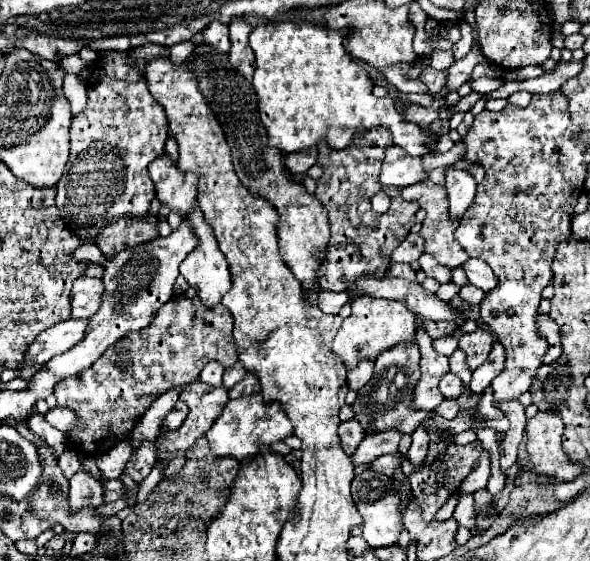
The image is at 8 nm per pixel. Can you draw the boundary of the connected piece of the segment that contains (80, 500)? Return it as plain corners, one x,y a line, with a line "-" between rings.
78,470
70,478
70,510
78,512
84,506
102,506
104,490
102,482
94,478
88,470

